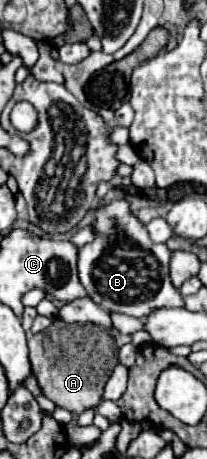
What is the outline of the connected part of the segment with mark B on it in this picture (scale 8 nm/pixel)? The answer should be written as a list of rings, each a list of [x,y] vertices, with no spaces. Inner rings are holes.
[[[112,201],[104,205],[96,213],[96,239],[80,249],[80,281],[86,287],[90,299],[106,309],[106,311],[116,311],[116,313],[126,313],[132,317],[146,317],[154,307],[184,307],[184,297],[182,293],[172,285],[170,281],[170,257],[172,251],[166,245],[158,245],[148,237],[146,227],[130,213],[128,201]]]

